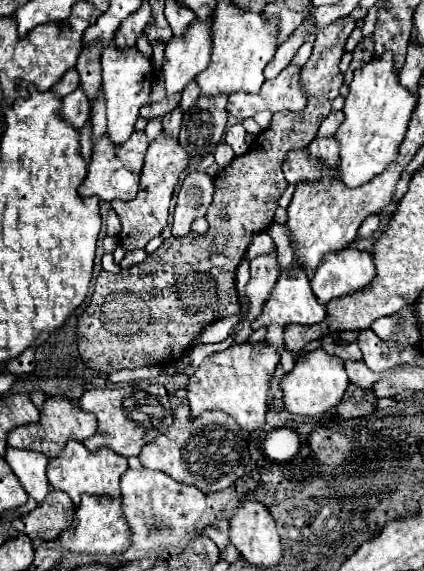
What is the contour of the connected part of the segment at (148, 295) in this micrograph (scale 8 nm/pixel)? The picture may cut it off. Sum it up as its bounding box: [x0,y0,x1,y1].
[76,17,356,375]

